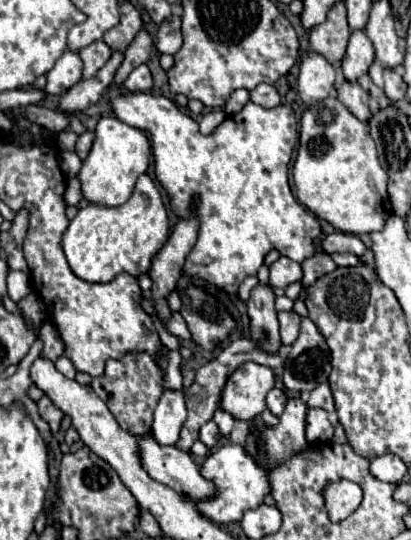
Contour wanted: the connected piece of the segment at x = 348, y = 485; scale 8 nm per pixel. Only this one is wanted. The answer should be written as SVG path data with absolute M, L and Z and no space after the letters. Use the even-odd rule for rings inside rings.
M338 481L338 483L330 483L324 489L324 497L326 497L328 517L336 523L348 517L360 505L362 489L352 481Z

